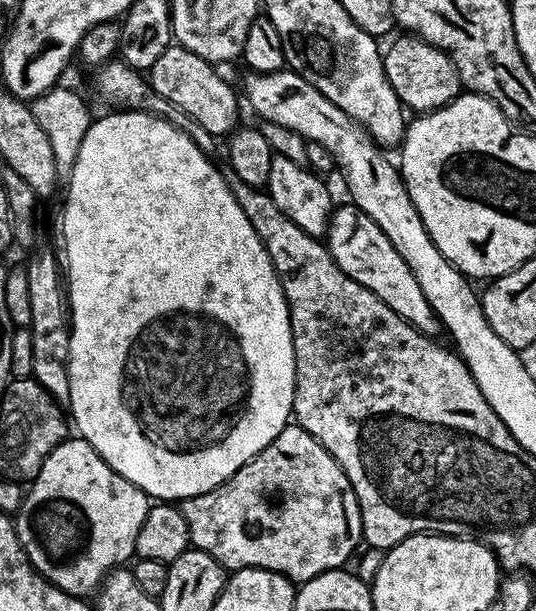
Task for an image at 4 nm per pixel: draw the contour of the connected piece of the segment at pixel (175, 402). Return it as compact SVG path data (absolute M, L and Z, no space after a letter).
M111 111L108 117L96 116L91 122L89 131L85 131L85 139L81 139L81 151L77 151L77 163L71 169L71 175L66 182L67 185L67 206L63 209L63 249L67 252L67 261L65 257L65 293L69 298L69 324L71 327L71 346L69 347L69 395L71 403L69 406L69 417L79 428L78 436L82 440L88 441L109 463L117 475L124 477L129 483L133 483L142 493L147 494L148 498L158 499L163 503L179 503L188 497L196 497L205 491L213 491L221 483L225 483L246 463L253 460L259 452L289 424L293 417L293 399L295 398L295 352L293 351L293 335L291 334L291 316L287 300L283 294L283 288L279 282L279 276L275 273L273 263L257 235L253 231L253 223L245 219L245 211L241 211L241 203L233 195L233 191L227 185L227 178L224 170L219 170L211 162L212 158L204 153L201 147L185 131L181 131L177 126L167 120L166 117L160 117L154 113L145 113L142 111Z

